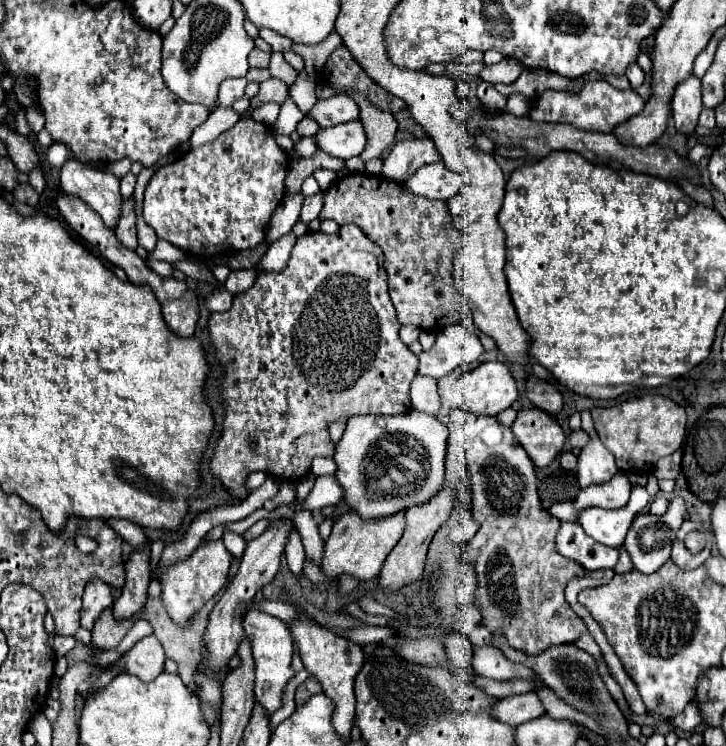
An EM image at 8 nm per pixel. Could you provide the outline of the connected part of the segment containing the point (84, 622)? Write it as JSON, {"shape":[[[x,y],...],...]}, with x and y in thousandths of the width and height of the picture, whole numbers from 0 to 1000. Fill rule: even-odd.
{"shape":[[[123,780],[114,796],[114,812],[112,812],[112,839],[120,845],[128,845],[131,831],[139,826],[142,818],[147,818],[156,810],[153,788],[145,780]]]}

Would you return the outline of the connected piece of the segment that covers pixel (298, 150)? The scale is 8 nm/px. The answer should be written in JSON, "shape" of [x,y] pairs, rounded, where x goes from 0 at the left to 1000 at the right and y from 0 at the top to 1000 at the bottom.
{"shape":[[[415,185],[415,188],[406,190],[406,196],[404,196],[404,206],[406,206],[409,212],[428,212],[428,209],[434,206],[434,201],[437,201],[437,193],[434,193],[431,185]]]}

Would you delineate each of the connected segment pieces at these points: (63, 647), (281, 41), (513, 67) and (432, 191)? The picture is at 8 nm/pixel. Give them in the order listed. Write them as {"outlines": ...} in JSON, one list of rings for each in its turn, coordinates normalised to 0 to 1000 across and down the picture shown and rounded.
{"outlines":[[[[76,853],[73,855],[73,871],[79,879],[90,879],[101,866],[103,866],[101,853]]],[[[357,38],[357,48],[376,64],[376,70],[393,70],[404,62],[404,56],[393,48],[384,48],[382,43],[371,40],[371,38]]],[[[696,78],[693,83],[687,86],[679,86],[679,88],[668,88],[663,97],[660,97],[660,105],[668,107],[668,110],[693,110],[693,113],[707,113],[715,99],[720,97],[720,88],[715,83],[709,83],[707,78]]],[[[605,217],[605,220],[588,220],[577,225],[574,233],[569,233],[558,249],[563,249],[569,260],[577,260],[594,268],[618,268],[621,263],[635,257],[638,244],[640,241],[635,233],[616,228]]]]}

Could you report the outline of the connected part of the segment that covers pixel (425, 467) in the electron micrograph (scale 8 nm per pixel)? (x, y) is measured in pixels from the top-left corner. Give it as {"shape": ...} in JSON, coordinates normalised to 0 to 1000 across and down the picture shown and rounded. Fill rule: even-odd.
{"shape":[[[563,550],[558,555],[550,558],[486,558],[478,566],[478,574],[472,579],[472,587],[464,595],[461,603],[461,619],[464,619],[464,643],[475,657],[475,673],[492,684],[500,694],[528,694],[528,692],[539,692],[550,684],[561,684],[561,678],[566,678],[566,673],[583,673],[583,668],[594,668],[594,662],[599,662],[599,657],[605,657],[605,651],[610,651],[613,643],[613,609],[616,609],[616,584],[618,576],[613,568],[607,568],[602,560],[594,560],[591,555],[574,552],[574,550]]]}

